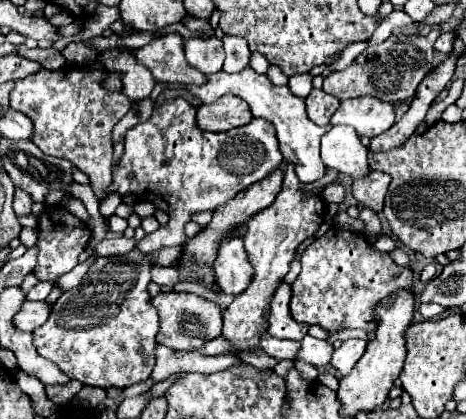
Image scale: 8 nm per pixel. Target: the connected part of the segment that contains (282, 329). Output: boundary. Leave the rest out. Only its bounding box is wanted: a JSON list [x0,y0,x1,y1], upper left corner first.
[268,283,308,339]

